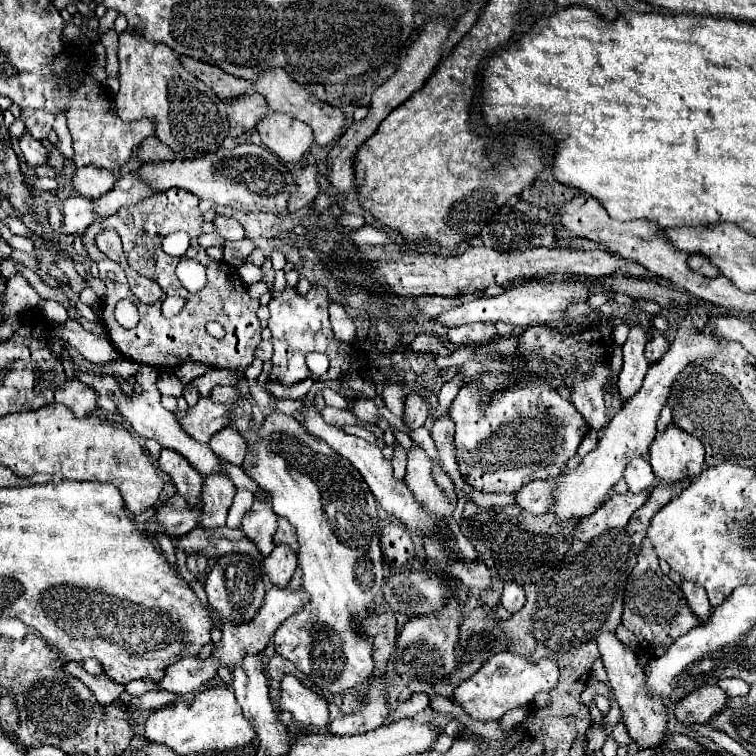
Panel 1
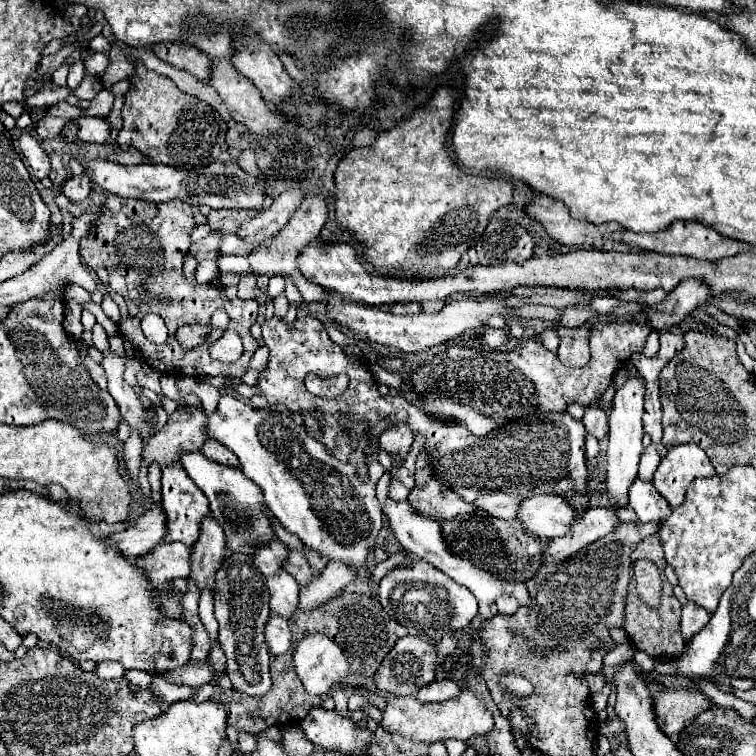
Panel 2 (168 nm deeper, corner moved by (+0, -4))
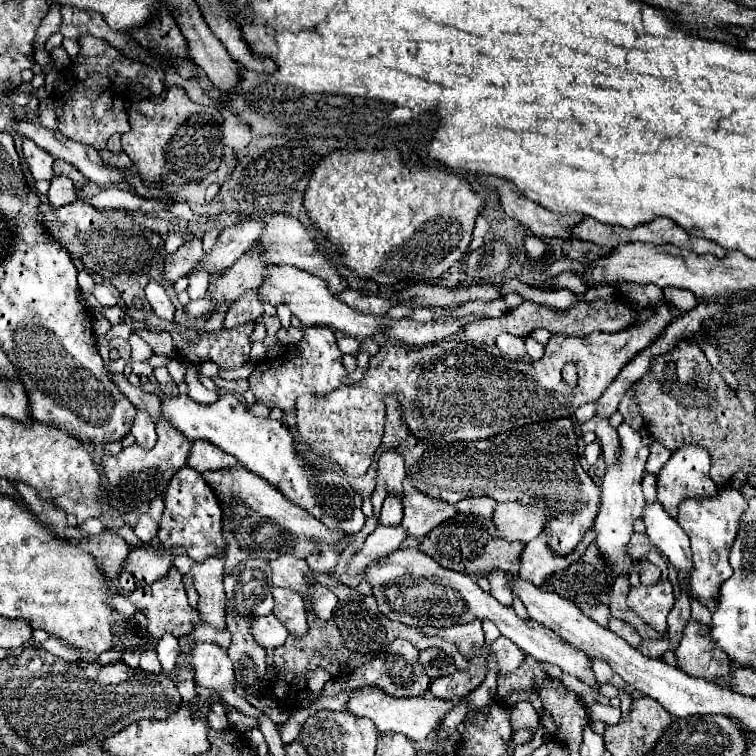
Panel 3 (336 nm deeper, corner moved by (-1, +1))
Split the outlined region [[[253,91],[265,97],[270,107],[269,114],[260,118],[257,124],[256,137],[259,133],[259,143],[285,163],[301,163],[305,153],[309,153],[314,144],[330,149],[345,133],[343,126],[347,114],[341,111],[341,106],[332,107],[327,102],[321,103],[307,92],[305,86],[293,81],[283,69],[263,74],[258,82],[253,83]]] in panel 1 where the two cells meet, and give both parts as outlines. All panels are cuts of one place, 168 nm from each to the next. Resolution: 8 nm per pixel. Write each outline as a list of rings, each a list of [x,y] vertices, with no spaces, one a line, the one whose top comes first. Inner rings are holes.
[[[283,69],[272,70],[268,74],[263,74],[258,82],[253,83],[253,91],[265,97],[270,110],[284,115],[290,115],[292,119],[298,119],[311,127],[314,133],[315,144],[320,147],[330,149],[338,139],[345,133],[345,119],[347,114],[341,111],[341,106],[332,107],[328,103],[321,103],[316,97],[310,95],[305,86],[300,86],[283,71]]]
[[[270,110],[265,118],[260,118],[255,130],[259,143],[285,163],[301,163],[305,153],[315,144],[311,127],[290,115]]]

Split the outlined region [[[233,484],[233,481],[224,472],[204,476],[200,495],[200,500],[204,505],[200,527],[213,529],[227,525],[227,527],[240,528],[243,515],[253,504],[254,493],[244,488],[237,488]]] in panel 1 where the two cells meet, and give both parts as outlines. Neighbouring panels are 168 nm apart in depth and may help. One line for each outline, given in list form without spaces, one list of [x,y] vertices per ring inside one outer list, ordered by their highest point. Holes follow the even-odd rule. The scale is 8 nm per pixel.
[[[224,472],[204,476],[200,495],[204,505],[200,527],[213,529],[226,525],[226,517],[238,489],[233,484]]]
[[[244,488],[237,489],[233,503],[231,504],[226,517],[227,527],[240,528],[242,517],[253,504],[253,500],[254,493],[252,491],[248,491]]]

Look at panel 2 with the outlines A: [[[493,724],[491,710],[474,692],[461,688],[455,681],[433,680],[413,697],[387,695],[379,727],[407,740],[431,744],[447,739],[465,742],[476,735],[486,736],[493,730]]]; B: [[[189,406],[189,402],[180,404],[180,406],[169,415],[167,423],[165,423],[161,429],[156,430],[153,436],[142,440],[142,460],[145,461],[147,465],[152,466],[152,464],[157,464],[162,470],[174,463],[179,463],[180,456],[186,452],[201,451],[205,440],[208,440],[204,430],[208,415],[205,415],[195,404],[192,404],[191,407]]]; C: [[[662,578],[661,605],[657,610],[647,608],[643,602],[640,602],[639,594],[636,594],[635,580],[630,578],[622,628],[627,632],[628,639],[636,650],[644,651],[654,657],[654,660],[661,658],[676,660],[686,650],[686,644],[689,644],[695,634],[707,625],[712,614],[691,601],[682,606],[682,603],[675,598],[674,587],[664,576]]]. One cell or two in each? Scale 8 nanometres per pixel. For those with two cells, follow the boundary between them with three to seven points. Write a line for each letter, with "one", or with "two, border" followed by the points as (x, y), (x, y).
A: two, border (461, 688), (454, 698), (447, 700), (427, 702), (417, 699), (416, 696)
B: one
C: two, border (682, 606), (679, 630), (685, 644)

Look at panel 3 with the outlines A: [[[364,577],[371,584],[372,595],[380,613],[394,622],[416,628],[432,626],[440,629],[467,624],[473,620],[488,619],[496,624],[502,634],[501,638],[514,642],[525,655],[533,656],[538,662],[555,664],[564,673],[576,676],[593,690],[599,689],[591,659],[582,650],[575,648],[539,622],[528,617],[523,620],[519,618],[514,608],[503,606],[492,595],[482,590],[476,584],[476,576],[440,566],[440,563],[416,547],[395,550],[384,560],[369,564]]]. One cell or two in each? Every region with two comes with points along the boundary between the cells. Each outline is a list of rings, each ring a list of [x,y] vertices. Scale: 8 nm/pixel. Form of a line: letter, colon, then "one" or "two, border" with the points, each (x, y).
A: one

